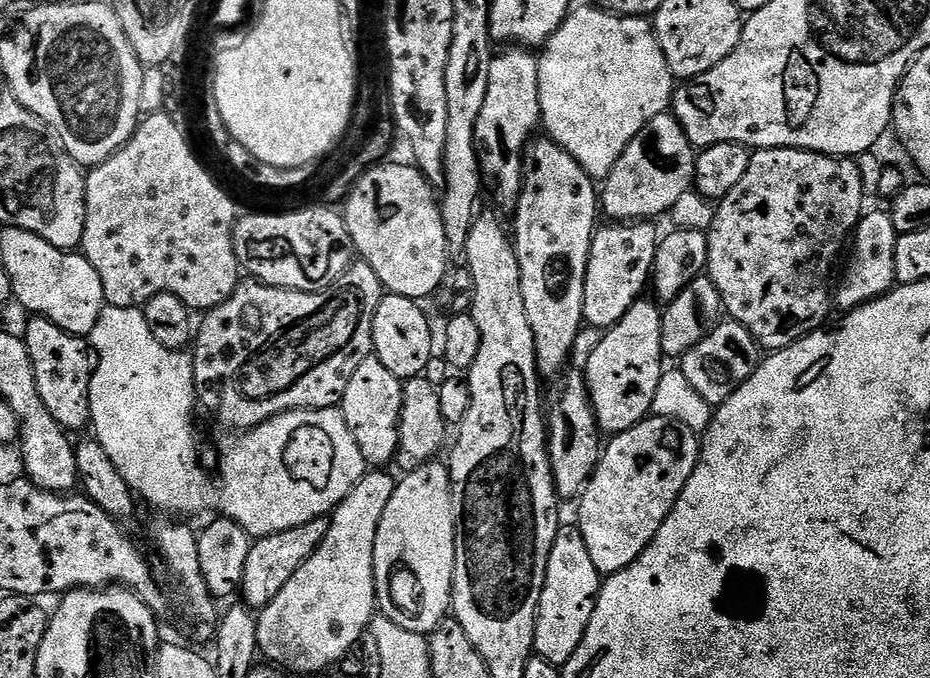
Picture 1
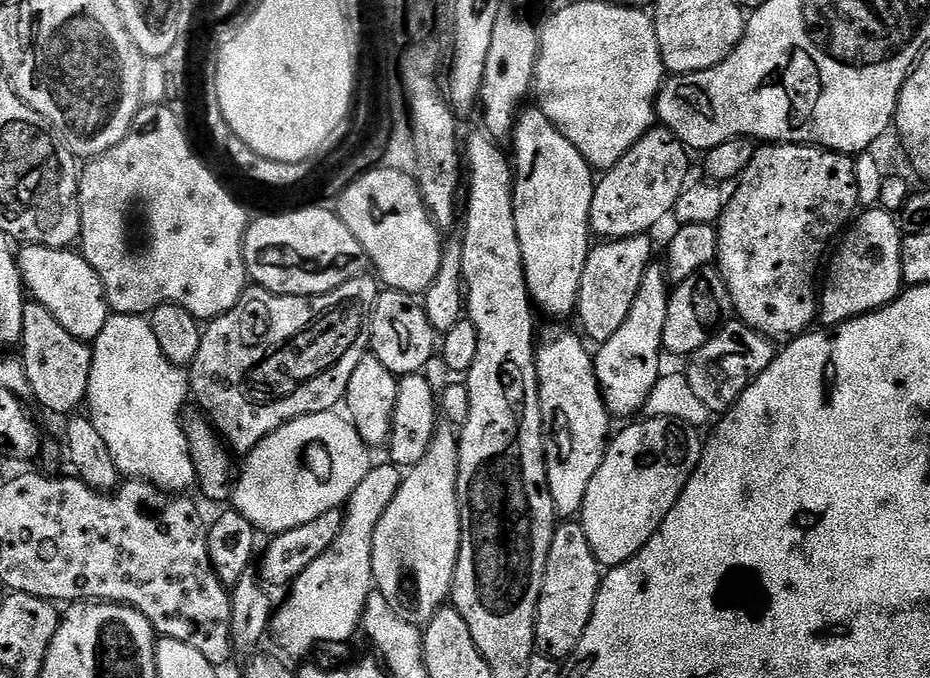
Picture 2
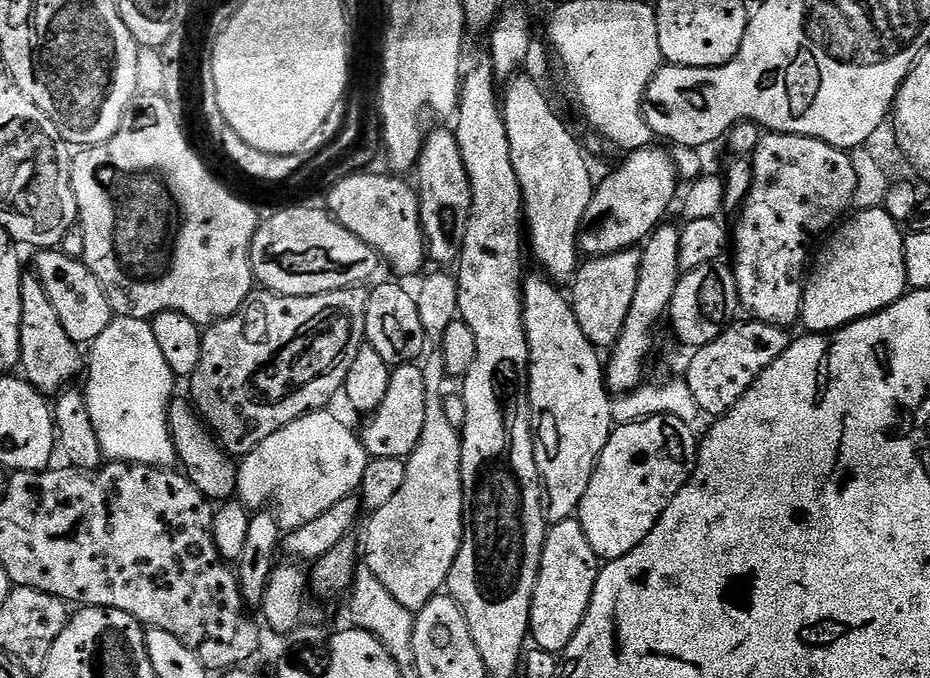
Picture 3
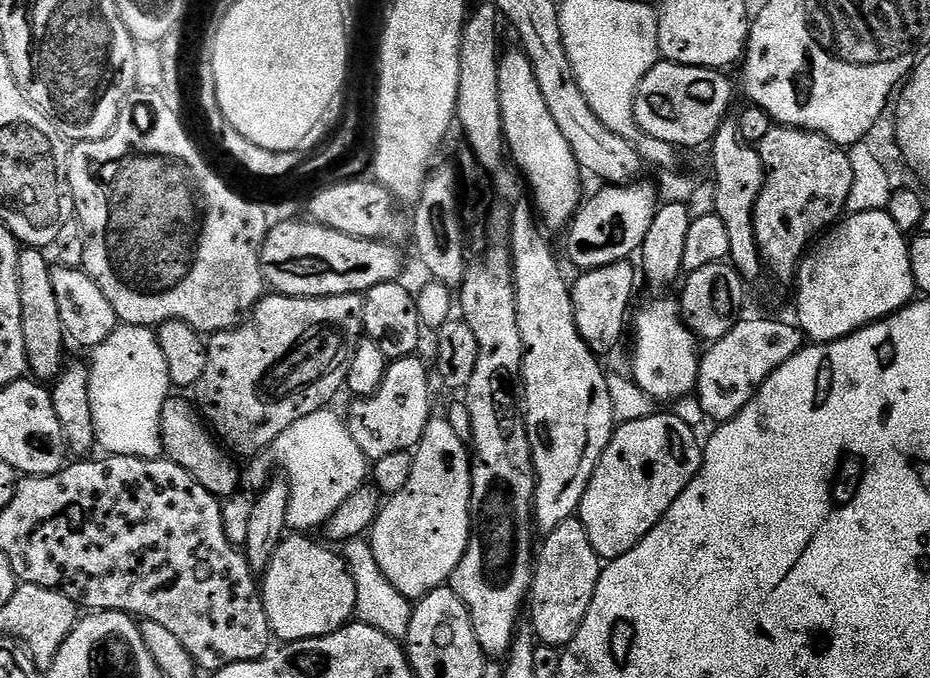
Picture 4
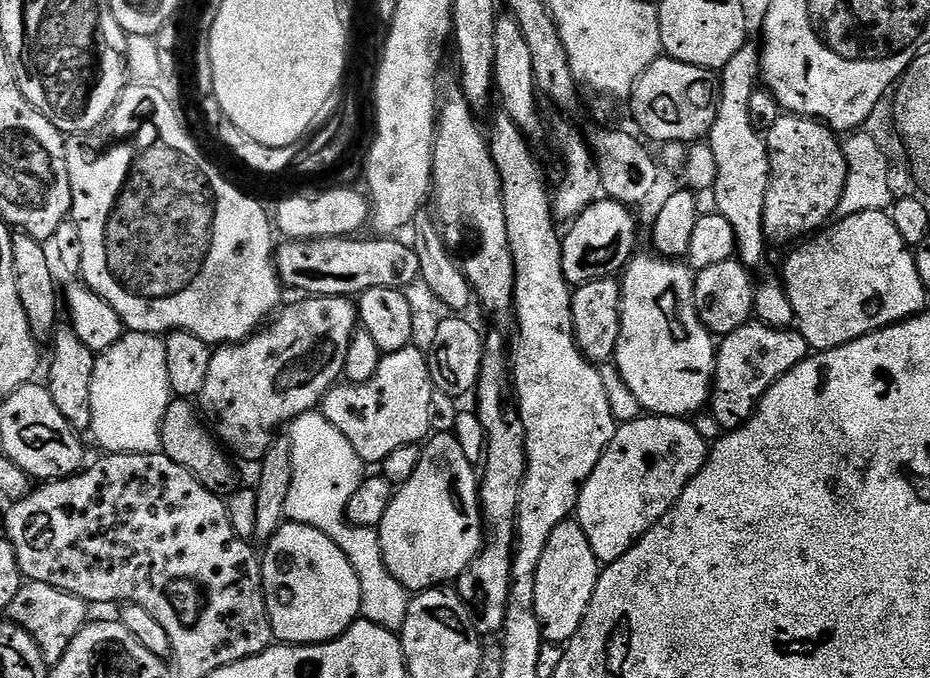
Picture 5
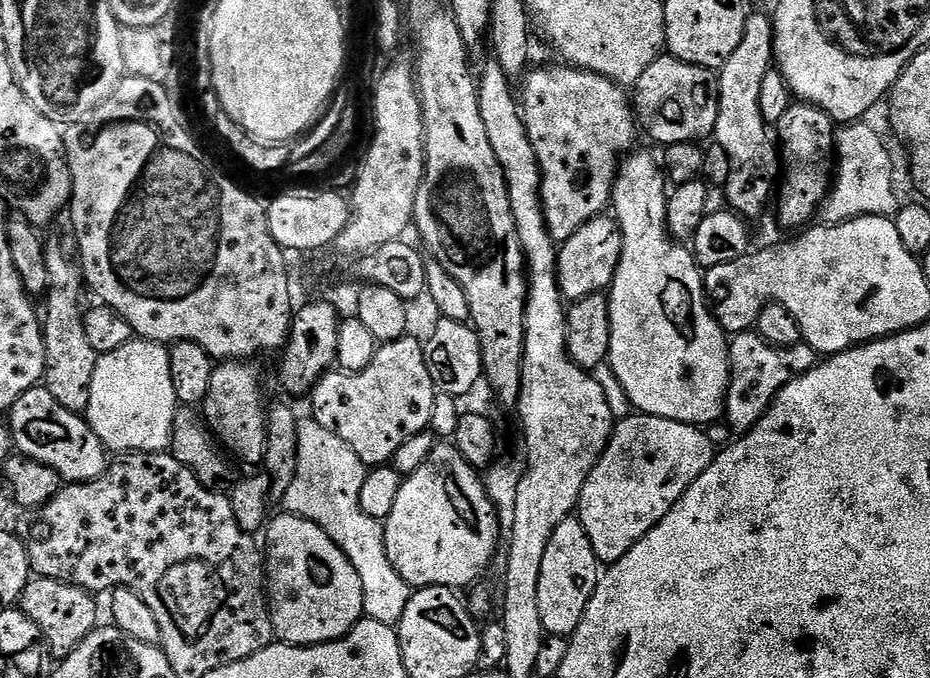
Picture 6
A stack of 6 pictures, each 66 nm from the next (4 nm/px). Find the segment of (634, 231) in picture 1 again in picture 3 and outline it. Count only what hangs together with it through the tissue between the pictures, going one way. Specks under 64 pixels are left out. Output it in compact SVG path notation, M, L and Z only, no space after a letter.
M627 248L609 256L594 256L577 267L571 281L570 303L578 318L578 326L582 326L582 334L586 334L597 350L611 350L622 334L630 302L634 302L634 290L638 290L639 269L640 253L636 248Z

